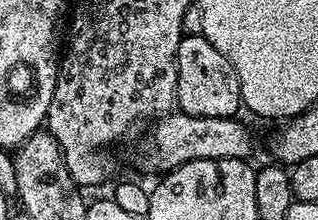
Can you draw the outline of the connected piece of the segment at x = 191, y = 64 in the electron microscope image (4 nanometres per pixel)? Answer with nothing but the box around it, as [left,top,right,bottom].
[177,35,241,118]

